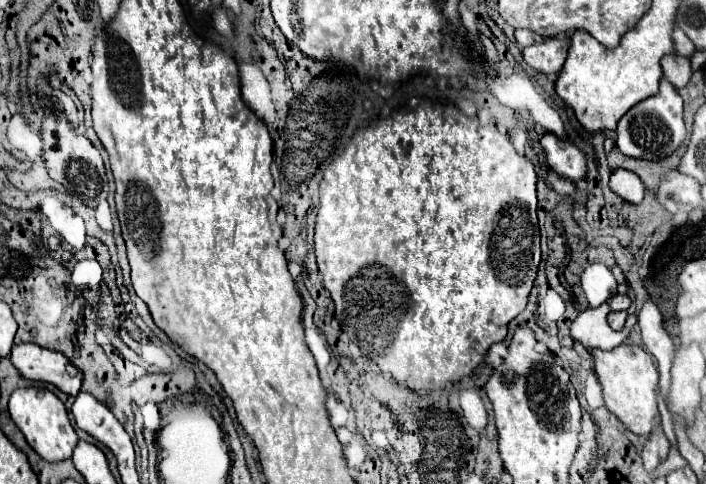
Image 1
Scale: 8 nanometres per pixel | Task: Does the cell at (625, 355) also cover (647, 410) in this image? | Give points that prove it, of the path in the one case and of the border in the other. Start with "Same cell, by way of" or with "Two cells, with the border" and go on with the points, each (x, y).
Same cell, by way of (630, 383)

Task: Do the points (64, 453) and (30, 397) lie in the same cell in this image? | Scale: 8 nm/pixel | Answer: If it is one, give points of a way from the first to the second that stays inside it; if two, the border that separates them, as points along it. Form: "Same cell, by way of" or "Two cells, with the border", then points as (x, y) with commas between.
Same cell, by way of (62, 443), (53, 433)

